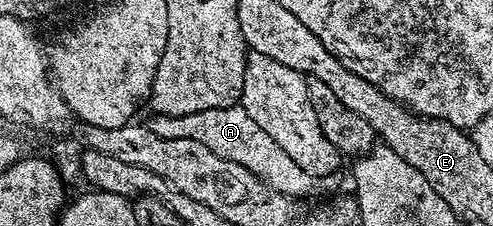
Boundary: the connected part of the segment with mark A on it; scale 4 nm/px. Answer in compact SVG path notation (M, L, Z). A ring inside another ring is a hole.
M242 105L229 106L228 108L208 108L208 112L192 112L188 116L164 116L154 114L149 119L148 125L156 136L164 136L164 140L196 140L204 144L204 148L212 148L216 156L224 156L224 160L232 160L236 164L244 164L248 172L252 172L264 184L268 184L276 192L287 194L292 200L299 200L313 190L334 190L340 180L338 174L329 174L323 178L308 176L304 168L296 165L296 160L244 112Z

